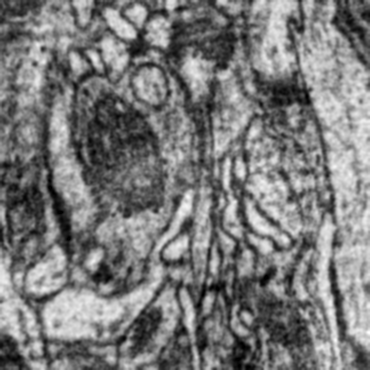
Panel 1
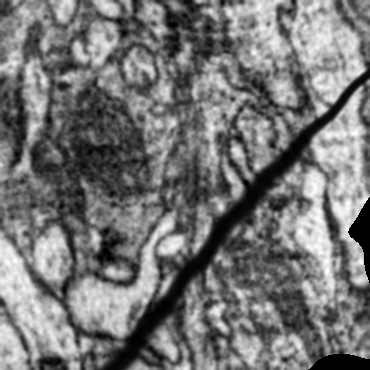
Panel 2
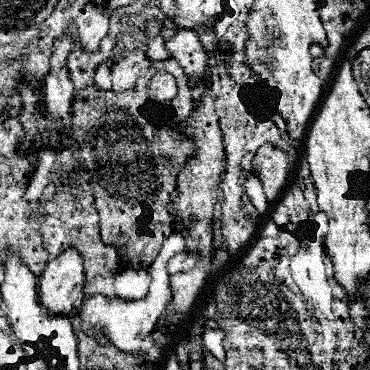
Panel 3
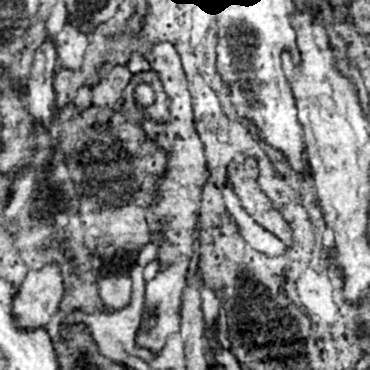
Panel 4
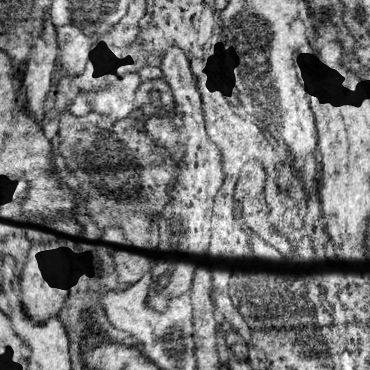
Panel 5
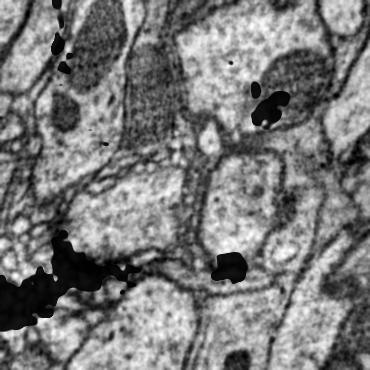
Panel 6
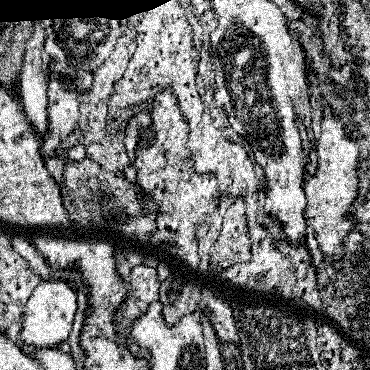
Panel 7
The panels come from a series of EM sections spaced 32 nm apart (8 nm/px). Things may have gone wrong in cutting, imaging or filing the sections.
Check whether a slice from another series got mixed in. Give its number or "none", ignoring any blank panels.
6

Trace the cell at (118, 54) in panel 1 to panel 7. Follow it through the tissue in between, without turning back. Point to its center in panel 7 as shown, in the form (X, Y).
(112, 158)

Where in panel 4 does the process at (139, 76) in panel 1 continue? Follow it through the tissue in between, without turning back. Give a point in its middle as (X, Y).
(145, 96)

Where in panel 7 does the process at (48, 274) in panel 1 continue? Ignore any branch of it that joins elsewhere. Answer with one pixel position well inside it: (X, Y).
(49, 316)

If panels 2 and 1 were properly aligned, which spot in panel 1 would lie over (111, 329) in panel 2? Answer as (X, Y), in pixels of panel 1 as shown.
(94, 335)

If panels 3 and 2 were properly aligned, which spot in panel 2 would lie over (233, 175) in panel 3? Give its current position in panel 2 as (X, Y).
(214, 147)

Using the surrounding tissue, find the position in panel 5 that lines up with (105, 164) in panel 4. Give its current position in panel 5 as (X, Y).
(110, 167)

